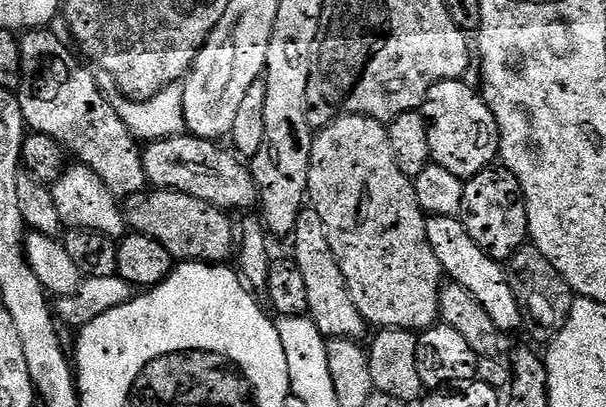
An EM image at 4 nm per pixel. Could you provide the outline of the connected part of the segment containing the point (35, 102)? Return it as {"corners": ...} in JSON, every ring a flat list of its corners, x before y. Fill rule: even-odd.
{"corners":[[42,29,27,30,23,34,27,35,18,39,18,52,22,54,22,76,16,88,16,102,23,124,31,132,54,139,70,155,74,154,74,159,90,167,109,192,114,187,134,187,134,183,147,183,141,150,136,149,137,142,118,115,117,108,98,92,97,85,90,80,89,75,66,56,65,47,50,32,38,30]]}

